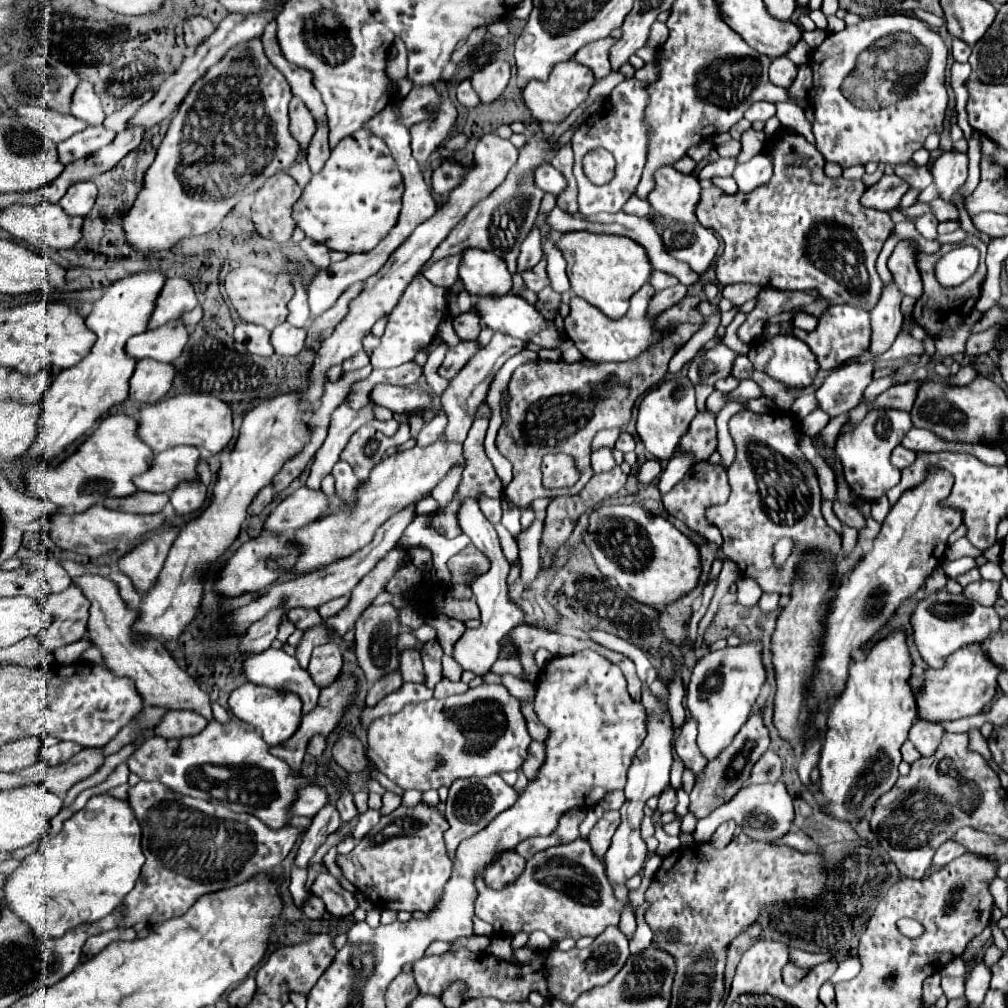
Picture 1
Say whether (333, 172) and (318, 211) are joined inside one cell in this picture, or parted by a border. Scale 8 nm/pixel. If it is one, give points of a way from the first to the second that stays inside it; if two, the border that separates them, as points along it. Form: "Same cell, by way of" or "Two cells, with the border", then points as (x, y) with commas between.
Same cell, by way of (314, 210)

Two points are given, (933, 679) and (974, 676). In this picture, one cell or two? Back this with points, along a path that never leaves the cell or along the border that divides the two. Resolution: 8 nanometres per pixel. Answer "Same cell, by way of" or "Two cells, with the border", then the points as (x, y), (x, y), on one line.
Same cell, by way of (953, 673)

